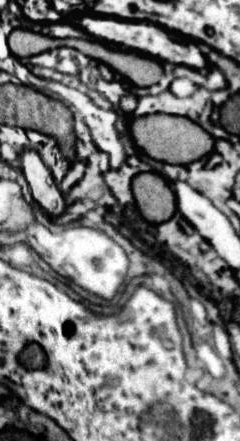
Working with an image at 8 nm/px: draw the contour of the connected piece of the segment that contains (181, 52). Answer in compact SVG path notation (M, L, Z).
M83 16L77 20L77 24L89 32L91 36L99 38L99 40L107 40L107 42L113 42L113 44L119 44L119 46L125 46L129 50L137 50L137 52L143 52L143 54L149 54L157 60L165 60L165 62L171 62L171 64L183 64L183 66L189 66L189 68L205 68L207 66L207 58L203 56L203 52L199 50L197 44L181 44L177 40L173 40L167 30L151 24L151 22L127 22L127 20L117 20L117 18L111 18L111 16Z

